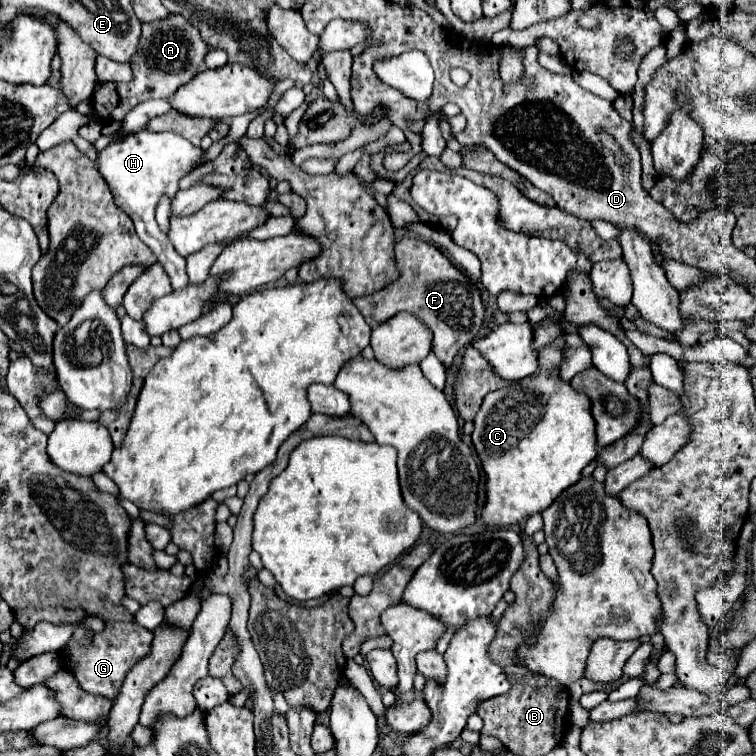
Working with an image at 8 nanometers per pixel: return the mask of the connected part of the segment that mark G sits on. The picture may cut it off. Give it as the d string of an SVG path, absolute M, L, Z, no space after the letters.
M106 622L106 630L100 634L96 632L92 636L92 644L88 644L86 648L80 648L74 642L68 642L68 648L72 648L70 658L74 658L80 664L80 668L74 670L74 678L86 692L114 700L132 664L148 656L148 652L152 650L152 638L154 636L150 630L134 622Z

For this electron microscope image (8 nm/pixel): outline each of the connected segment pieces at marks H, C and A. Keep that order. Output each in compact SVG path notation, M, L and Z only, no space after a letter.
M140 130L136 132L136 136L128 136L124 142L106 146L98 154L98 158L100 158L100 174L108 182L116 206L130 216L140 240L146 246L150 246L150 250L156 254L158 262L164 266L166 274L170 276L172 288L176 290L184 288L188 284L186 260L176 252L176 248L172 248L170 240L162 236L154 220L154 212L162 196L168 196L172 200L178 192L178 182L194 168L206 162L204 150L200 146L194 146L192 142L188 142L184 136L176 132Z
M550 344L540 348L538 372L524 378L522 384L510 384L490 392L480 406L480 412L476 414L472 442L486 474L486 502L482 508L482 520L488 526L512 526L536 512L542 512L560 496L562 490L580 480L582 468L598 454L588 396L574 392L570 384L562 382L558 376L548 376L552 368L560 366L560 360L562 352L558 346Z
M172 14L166 20L142 24L142 38L138 46L138 54L130 62L134 70L134 80L130 84L114 84L114 82L98 82L94 88L94 114L108 120L122 120L136 104L152 98L170 98L180 86L184 86L192 76L196 76L198 66L202 64L208 52L206 42L200 38L200 32L188 24L182 16Z

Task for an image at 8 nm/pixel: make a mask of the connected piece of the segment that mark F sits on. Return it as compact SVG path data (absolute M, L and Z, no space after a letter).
M418 236L402 238L394 244L396 268L400 276L386 288L354 300L370 328L386 322L398 312L412 312L434 334L434 350L444 366L450 366L456 354L474 342L484 318L484 306L478 288L434 246Z

